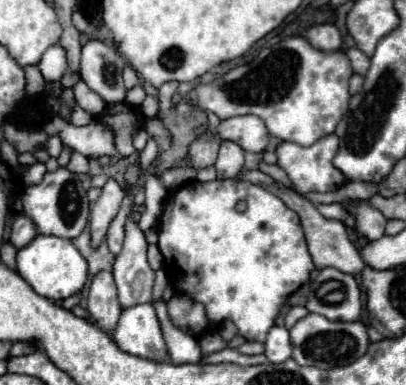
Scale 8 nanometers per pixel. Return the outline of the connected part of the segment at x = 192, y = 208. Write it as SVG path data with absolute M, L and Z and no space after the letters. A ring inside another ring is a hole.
M194 181L174 191L166 199L164 213L160 217L158 249L164 257L164 267L172 285L176 285L176 291L184 293L196 303L202 303L206 307L210 325L232 321L246 341L260 343L266 341L266 333L274 325L286 299L308 281L314 269L298 213L286 207L282 199L264 187L248 181ZM240 199L248 203L246 211L242 213L236 211L236 203Z

